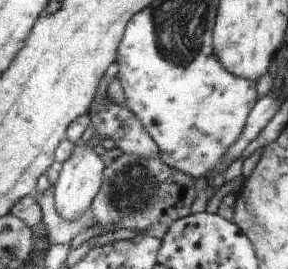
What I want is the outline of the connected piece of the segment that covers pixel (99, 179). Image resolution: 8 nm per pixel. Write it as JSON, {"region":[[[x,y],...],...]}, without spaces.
{"region":[[[92,143],[76,147],[72,157],[66,163],[63,163],[60,179],[55,185],[58,211],[64,219],[78,221],[92,209],[96,196],[102,191],[106,169],[104,159],[94,151]]]}

